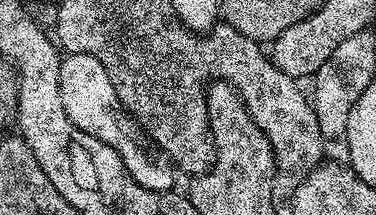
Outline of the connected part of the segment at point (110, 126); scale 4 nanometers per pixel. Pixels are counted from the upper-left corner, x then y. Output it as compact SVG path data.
M66 53L60 59L61 66L61 103L65 105L65 114L85 134L93 134L101 142L113 146L117 154L125 162L133 182L137 182L145 190L154 192L169 192L176 187L175 176L177 172L170 163L162 162L158 164L155 160L150 160L145 153L139 149L139 144L119 125L119 120L115 117L117 101L115 98L115 87L101 62L93 58L93 54L73 54Z

